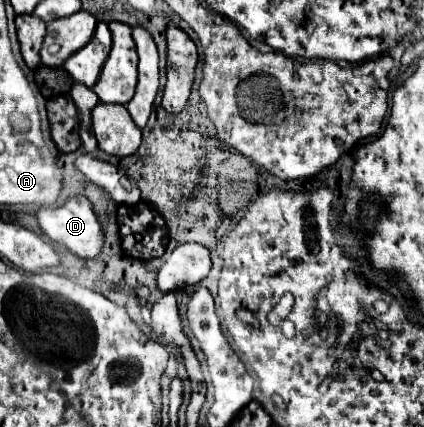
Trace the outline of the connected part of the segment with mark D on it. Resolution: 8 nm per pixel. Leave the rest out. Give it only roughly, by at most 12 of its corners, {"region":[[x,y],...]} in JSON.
{"region":[[73,196],[35,216],[49,240],[79,258],[101,252],[91,202]]}

